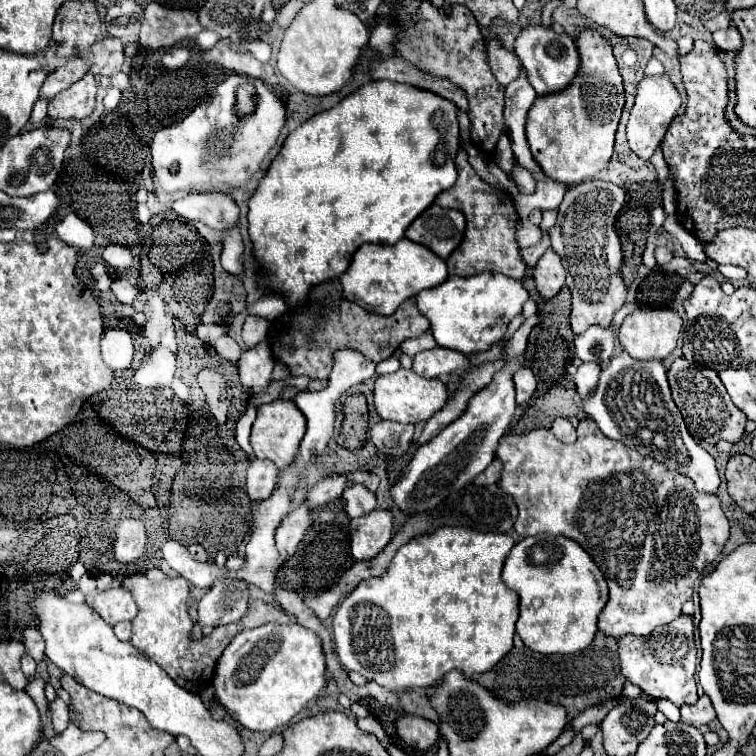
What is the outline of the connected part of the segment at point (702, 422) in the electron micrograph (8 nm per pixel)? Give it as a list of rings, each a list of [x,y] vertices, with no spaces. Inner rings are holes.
[[[678,358],[668,370],[668,380],[674,402],[684,416],[688,432],[700,446],[704,446],[704,442],[714,446],[718,440],[728,440],[734,444],[742,438],[746,426],[746,414],[742,414],[742,410],[738,410],[734,402],[730,402],[730,396],[726,394],[726,388],[722,386],[714,370],[696,362],[688,362],[686,358]]]

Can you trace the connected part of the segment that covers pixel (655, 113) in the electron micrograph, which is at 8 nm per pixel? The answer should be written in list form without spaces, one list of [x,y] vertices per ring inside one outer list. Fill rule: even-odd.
[[[660,76],[660,78],[642,78],[638,84],[638,92],[636,92],[636,104],[630,112],[630,120],[626,126],[626,136],[630,142],[630,148],[644,160],[648,160],[654,150],[660,146],[670,122],[674,120],[676,112],[680,108],[680,96],[674,88],[674,84],[670,82],[668,76]]]

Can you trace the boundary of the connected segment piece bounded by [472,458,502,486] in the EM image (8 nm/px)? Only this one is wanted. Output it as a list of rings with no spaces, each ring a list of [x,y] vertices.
[[[496,458],[496,460],[492,460],[492,464],[490,464],[482,474],[478,474],[478,476],[472,480],[472,484],[476,484],[476,486],[496,484],[496,482],[500,480],[500,472],[502,472],[502,462]]]

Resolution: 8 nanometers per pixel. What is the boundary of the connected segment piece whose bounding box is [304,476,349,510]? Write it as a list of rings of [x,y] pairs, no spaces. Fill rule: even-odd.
[[[345,476],[324,478],[324,480],[316,482],[316,484],[308,490],[308,494],[306,494],[304,500],[308,502],[310,510],[316,510],[318,506],[322,506],[322,504],[326,504],[326,502],[336,500],[336,498],[342,494],[344,486],[348,484],[349,481]],[[314,488],[316,488],[316,490],[314,490]]]

